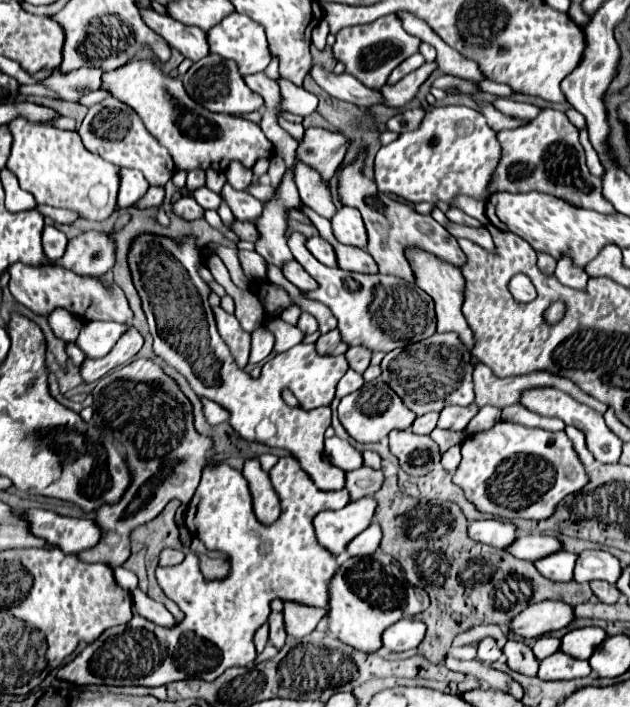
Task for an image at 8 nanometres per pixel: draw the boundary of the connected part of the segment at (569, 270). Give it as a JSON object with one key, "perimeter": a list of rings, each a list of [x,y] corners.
{"perimeter":[[[566,256],[557,261],[556,277],[560,283],[573,289],[584,290],[589,279],[589,275],[584,268],[574,266],[571,259]]]}

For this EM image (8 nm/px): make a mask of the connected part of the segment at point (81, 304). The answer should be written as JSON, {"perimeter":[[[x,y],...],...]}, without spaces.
{"perimeter":[[[18,262],[10,266],[8,273],[10,273],[8,289],[10,289],[12,297],[20,305],[30,309],[34,315],[48,317],[54,309],[62,307],[62,309],[70,311],[74,317],[78,317],[82,323],[88,323],[88,321],[128,323],[132,319],[132,311],[128,309],[128,301],[116,283],[104,283],[98,277],[76,275],[76,273],[64,269],[62,265],[44,267]]]}

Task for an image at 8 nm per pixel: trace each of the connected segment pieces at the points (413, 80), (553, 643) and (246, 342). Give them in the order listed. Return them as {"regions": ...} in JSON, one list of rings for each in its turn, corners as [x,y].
{"regions":[[[[424,63],[420,69],[414,69],[412,73],[404,75],[396,85],[384,85],[382,87],[382,99],[386,107],[394,107],[400,109],[404,107],[408,101],[414,99],[414,95],[418,93],[420,85],[428,79],[428,75],[436,69],[434,63]]],[[[552,635],[538,637],[536,643],[534,643],[534,647],[532,647],[532,651],[534,651],[534,655],[536,655],[538,661],[542,661],[544,657],[548,657],[550,653],[556,653],[558,649],[560,649],[560,639],[556,639]]],[[[216,301],[210,303],[212,313],[216,313],[216,327],[224,343],[230,347],[230,353],[238,367],[246,367],[250,355],[250,333],[242,329],[240,321],[234,315],[228,315]]]]}

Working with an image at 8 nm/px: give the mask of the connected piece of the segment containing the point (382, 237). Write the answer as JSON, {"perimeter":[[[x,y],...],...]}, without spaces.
{"perimeter":[[[364,149],[360,151],[360,155],[346,167],[338,169],[338,197],[342,205],[354,207],[362,213],[362,219],[366,223],[366,231],[368,231],[368,253],[374,257],[380,273],[384,275],[396,275],[408,283],[414,281],[410,263],[404,257],[404,249],[406,247],[420,247],[428,253],[434,253],[438,257],[442,257],[444,261],[462,267],[464,265],[464,253],[458,247],[458,241],[440,225],[432,219],[432,215],[420,215],[418,211],[414,211],[412,205],[408,203],[400,203],[390,199],[388,195],[380,193],[380,189],[376,189],[376,183],[364,175]]]}

